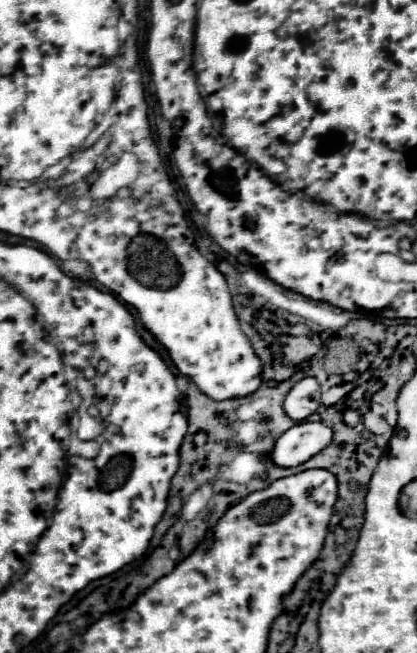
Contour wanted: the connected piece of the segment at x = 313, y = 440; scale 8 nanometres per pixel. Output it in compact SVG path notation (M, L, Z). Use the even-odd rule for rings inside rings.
M303 421L285 431L271 453L271 459L279 467L297 467L323 451L333 441L333 429L321 421Z

